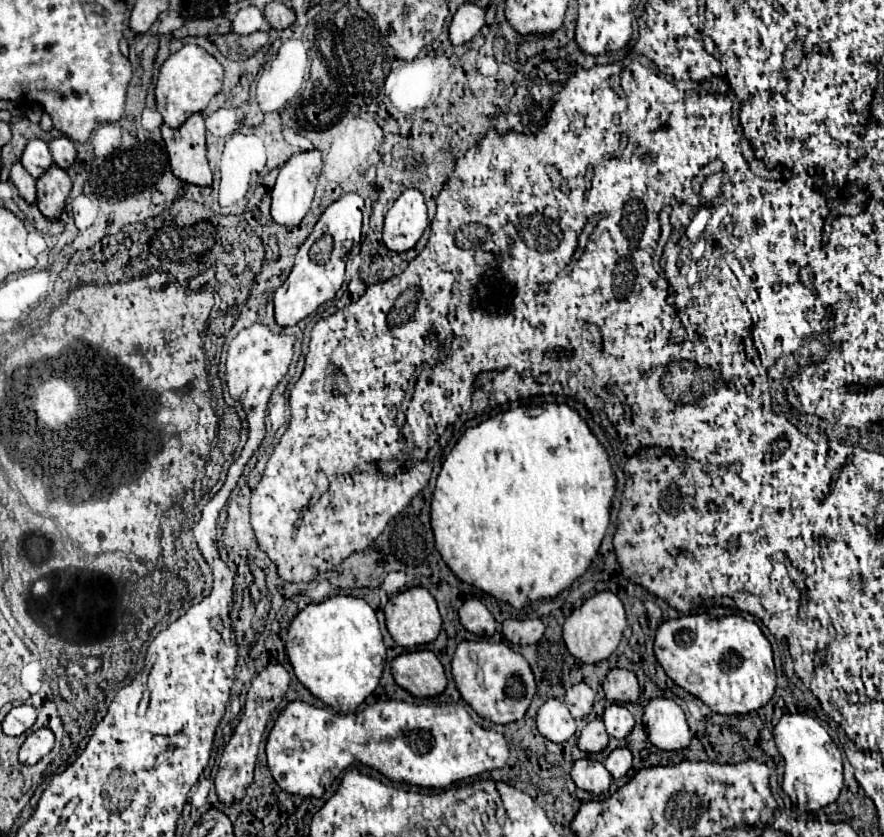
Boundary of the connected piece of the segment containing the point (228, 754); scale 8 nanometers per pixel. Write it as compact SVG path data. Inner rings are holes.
M269 664L253 678L251 688L247 692L243 718L241 718L239 726L235 728L231 740L225 746L225 752L221 756L219 770L217 770L217 776L215 776L215 790L217 790L217 796L223 804L231 804L235 800L233 794L239 786L247 788L253 782L253 770L255 770L255 764L257 764L257 752L259 752L263 732L265 732L265 728L271 720L271 714L281 704L281 700L285 698L287 690L289 690L289 672L281 664Z

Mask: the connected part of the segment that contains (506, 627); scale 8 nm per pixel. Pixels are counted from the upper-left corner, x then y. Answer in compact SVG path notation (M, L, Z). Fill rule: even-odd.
M539 618L535 620L505 620L503 622L503 636L515 646L527 646L541 640L545 626Z

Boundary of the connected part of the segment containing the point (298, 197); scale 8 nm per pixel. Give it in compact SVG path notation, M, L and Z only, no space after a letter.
M307 150L307 152L293 154L285 162L285 166L281 168L277 182L273 186L273 192L271 192L271 216L277 224L293 226L303 220L303 216L311 208L311 200L313 200L315 186L317 186L319 174L321 174L321 166L323 166L323 160L321 160L319 150Z

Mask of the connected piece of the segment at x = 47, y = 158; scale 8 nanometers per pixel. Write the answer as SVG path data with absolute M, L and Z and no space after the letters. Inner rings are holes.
M35 138L35 140L29 140L27 146L25 146L25 152L21 156L21 164L25 166L25 170L33 176L33 178L39 178L51 164L51 152L49 152L49 146L47 142Z

